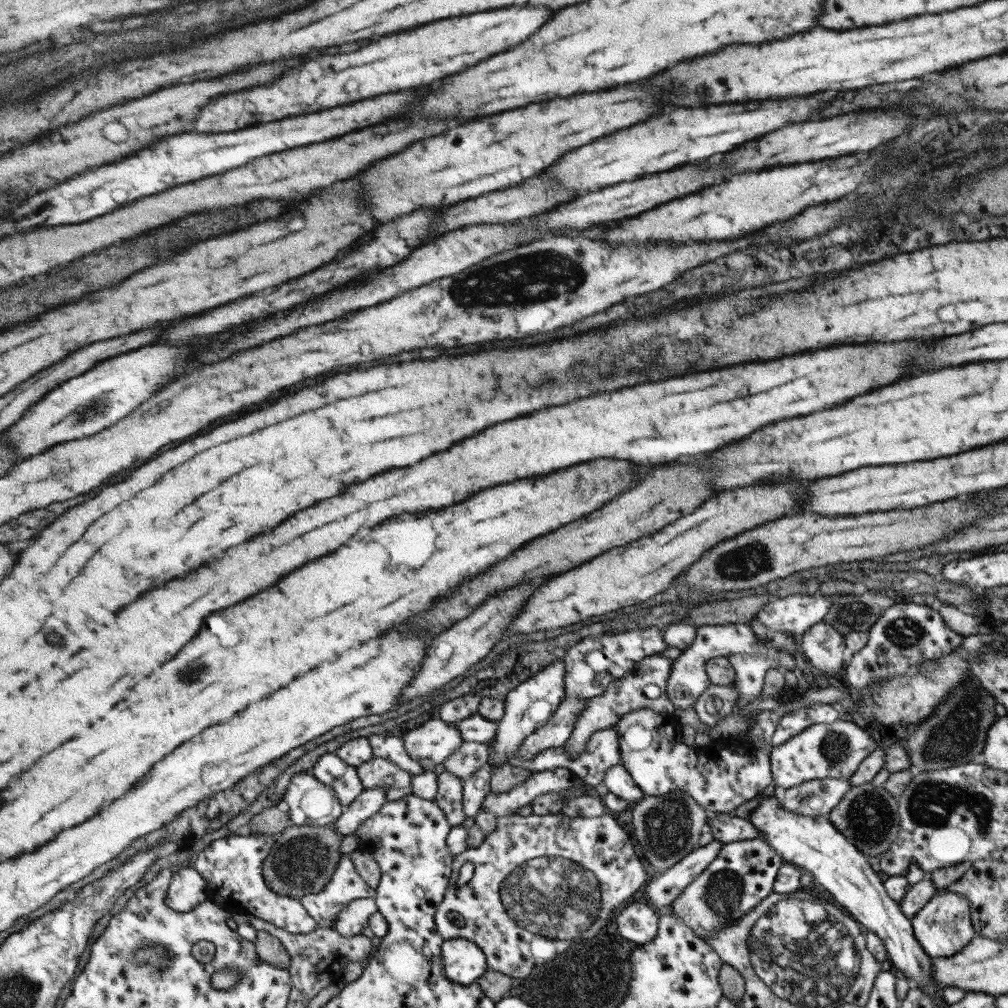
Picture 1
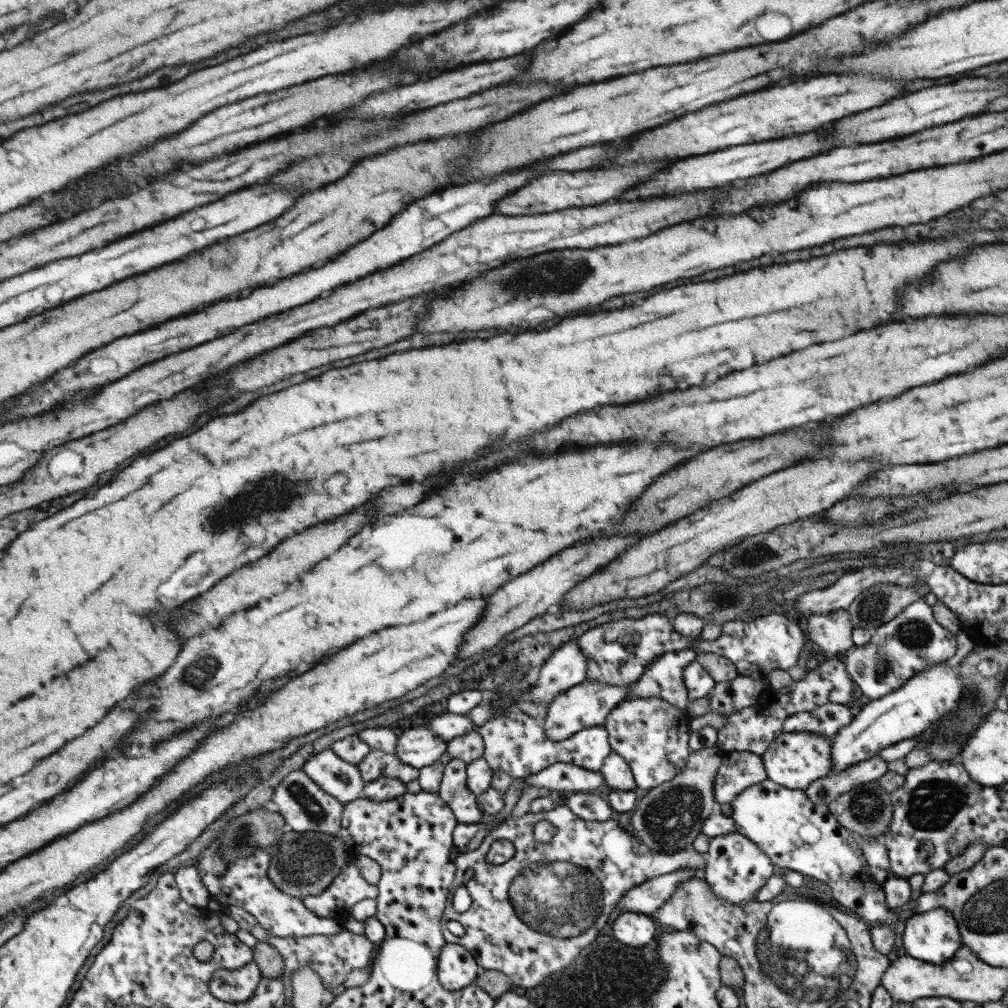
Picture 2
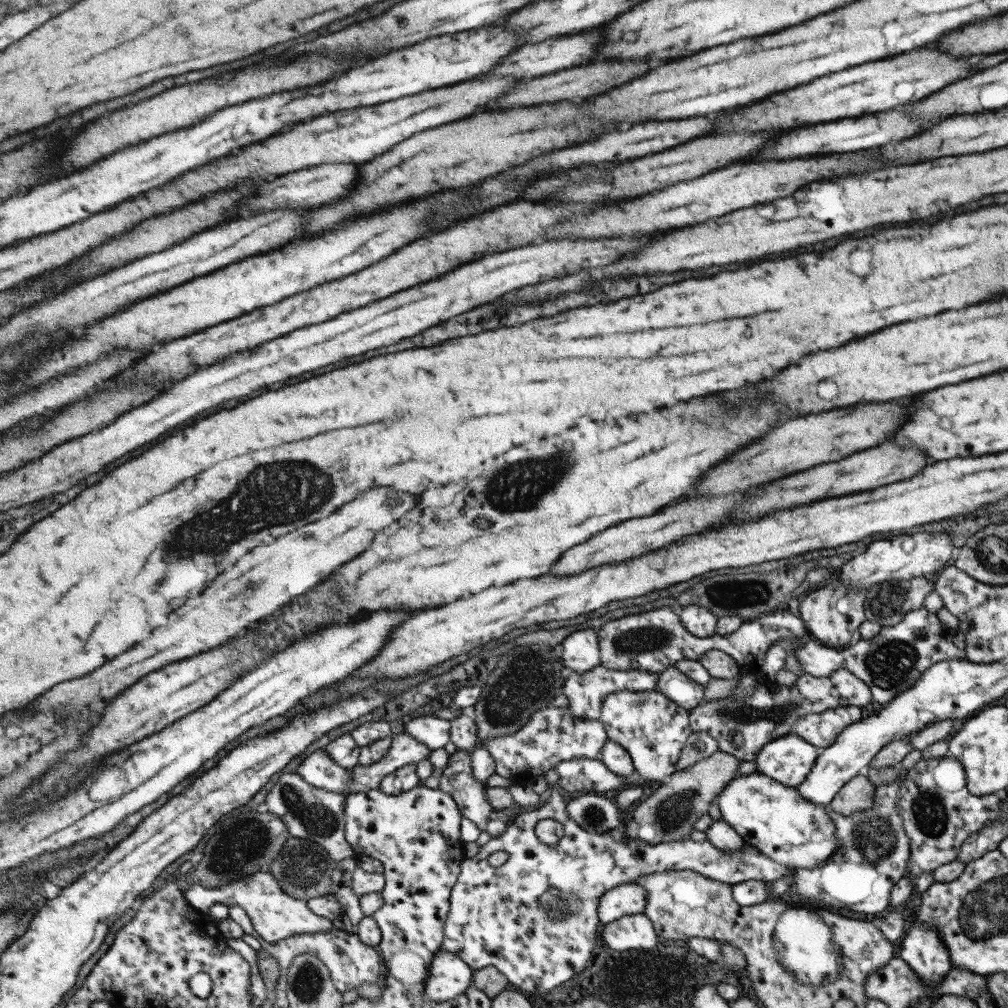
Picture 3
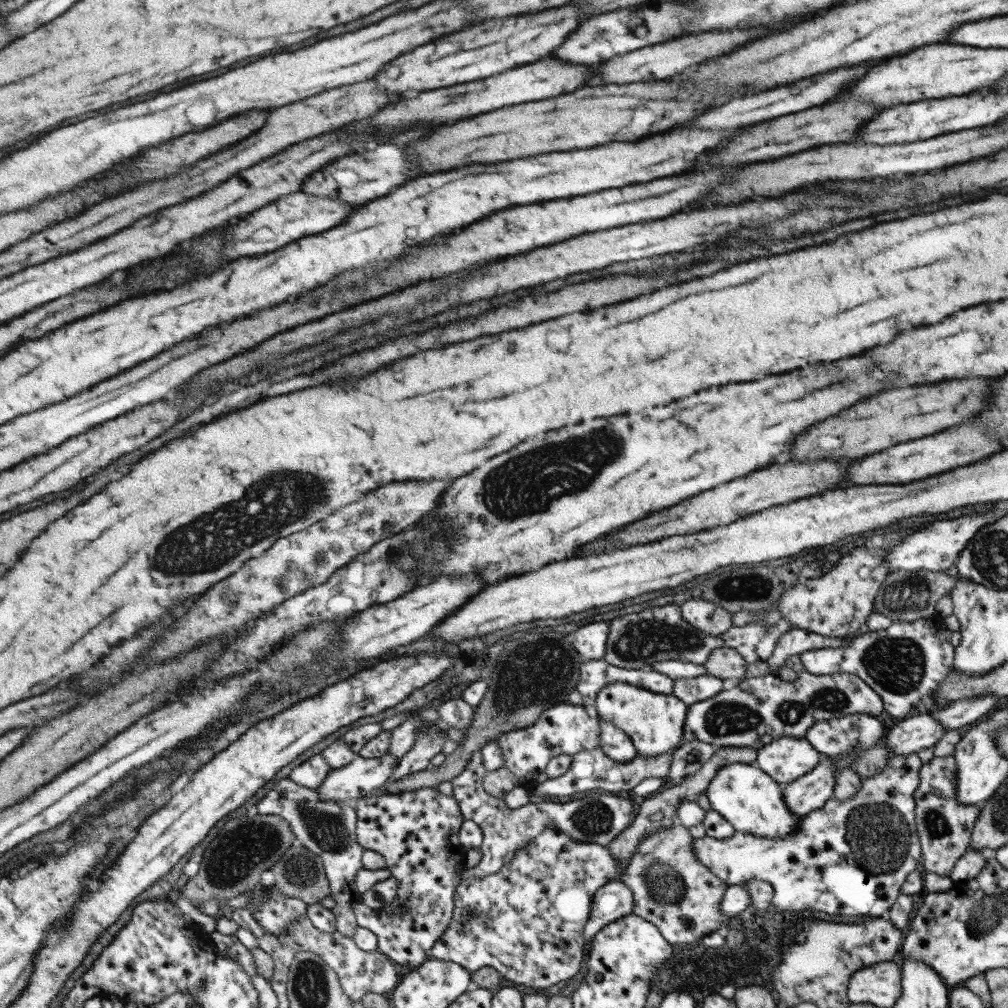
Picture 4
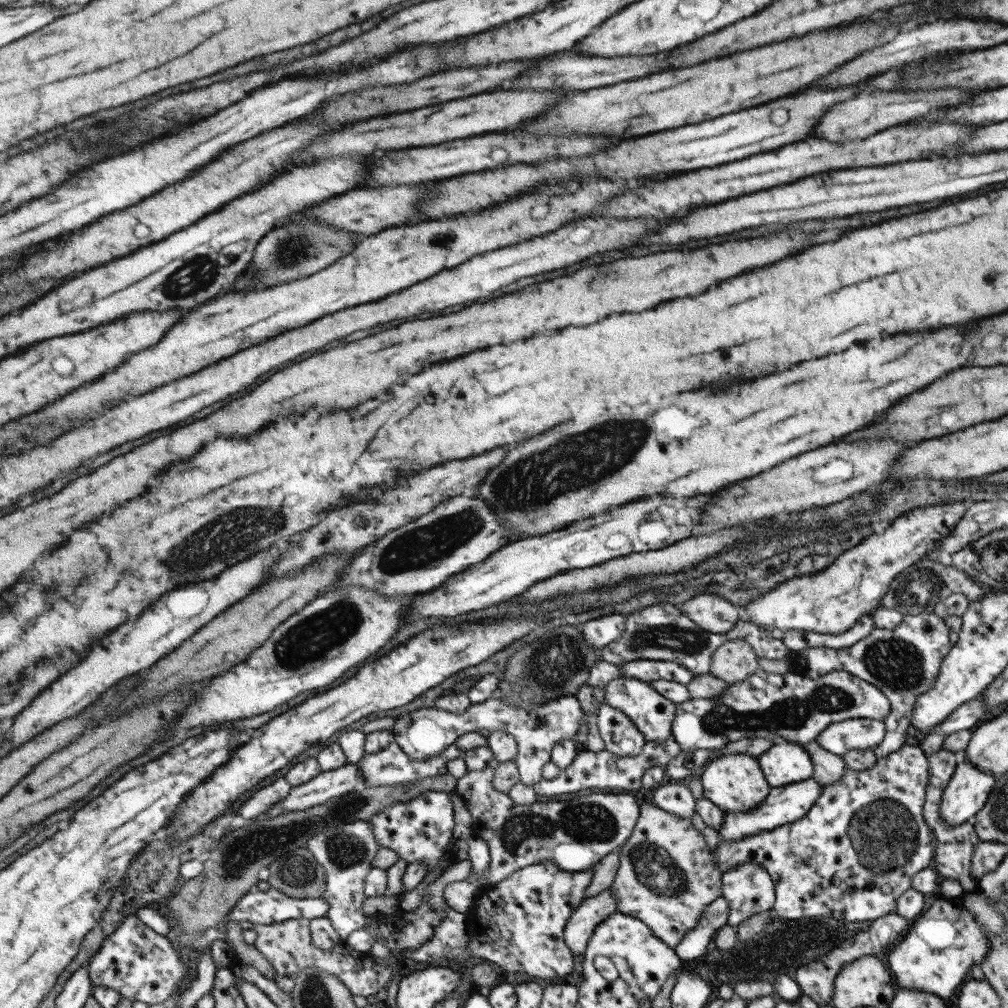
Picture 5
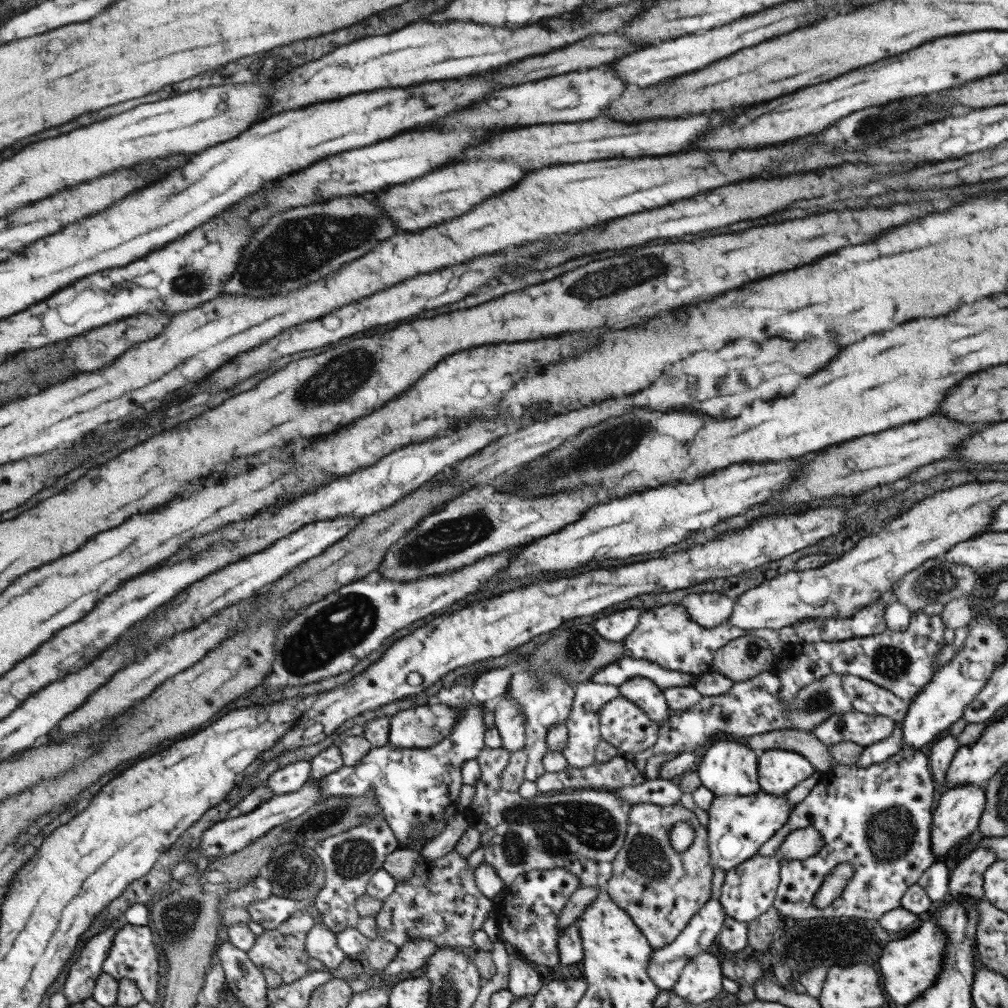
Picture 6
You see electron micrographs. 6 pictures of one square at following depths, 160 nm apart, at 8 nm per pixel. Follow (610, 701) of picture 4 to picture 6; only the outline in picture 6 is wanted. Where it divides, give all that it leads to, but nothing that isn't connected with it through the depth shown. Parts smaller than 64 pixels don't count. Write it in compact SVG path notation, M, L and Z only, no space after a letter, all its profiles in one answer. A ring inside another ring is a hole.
M634 676L618 686L618 696L638 706L651 720L661 725L668 718L668 706L662 689L648 678Z

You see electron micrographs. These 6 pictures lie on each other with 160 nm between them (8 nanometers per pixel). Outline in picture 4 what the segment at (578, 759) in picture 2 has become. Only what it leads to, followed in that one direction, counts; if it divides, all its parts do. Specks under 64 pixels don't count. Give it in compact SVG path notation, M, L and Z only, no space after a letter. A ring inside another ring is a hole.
M563 701L546 708L529 727L509 730L497 737L503 753L503 767L512 772L517 786L531 789L535 779L543 772L551 758L559 755L573 756L581 751L591 751L598 746L599 720L591 718L581 705Z

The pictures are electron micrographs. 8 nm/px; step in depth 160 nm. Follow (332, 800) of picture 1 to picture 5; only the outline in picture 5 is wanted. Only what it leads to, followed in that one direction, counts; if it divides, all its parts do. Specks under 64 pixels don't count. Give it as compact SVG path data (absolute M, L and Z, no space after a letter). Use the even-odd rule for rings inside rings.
M281 777L271 785L262 788L239 808L239 815L243 818L257 819L260 814L270 812L293 788L289 783L285 777ZM355 821L344 827L321 829L308 840L307 847L315 859L326 869L327 890L322 897L331 904L328 916L335 930L347 940L356 930L365 928L365 883L369 872L373 870L373 860L381 848L371 825L367 821Z

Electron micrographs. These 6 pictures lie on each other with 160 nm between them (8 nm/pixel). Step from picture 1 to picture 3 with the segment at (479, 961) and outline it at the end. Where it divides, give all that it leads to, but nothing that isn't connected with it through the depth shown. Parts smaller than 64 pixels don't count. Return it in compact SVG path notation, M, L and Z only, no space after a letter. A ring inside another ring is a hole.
M439 950L424 980L424 995L429 1001L455 1000L467 992L471 979L472 970L458 954Z

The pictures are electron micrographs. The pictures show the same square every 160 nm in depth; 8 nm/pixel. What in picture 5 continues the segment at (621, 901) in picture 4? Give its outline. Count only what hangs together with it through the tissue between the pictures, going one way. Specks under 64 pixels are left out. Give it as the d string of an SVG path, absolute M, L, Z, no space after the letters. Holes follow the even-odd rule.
M611 889L583 898L581 904L570 913L563 929L563 940L573 956L585 950L596 924L615 911L616 898Z

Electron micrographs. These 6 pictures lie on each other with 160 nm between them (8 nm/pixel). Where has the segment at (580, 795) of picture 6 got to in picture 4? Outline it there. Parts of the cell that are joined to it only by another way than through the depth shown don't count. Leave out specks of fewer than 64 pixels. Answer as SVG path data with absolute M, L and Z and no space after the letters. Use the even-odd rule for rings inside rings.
M477 751L469 757L463 771L451 779L453 798L458 802L462 816L475 822L482 832L482 843L478 848L481 852L481 860L477 866L465 869L460 882L465 878L483 878L483 876L495 875L507 862L513 858L513 853L524 847L534 836L537 836L547 825L553 825L574 841L584 843L597 843L607 846L633 819L632 802L603 794L591 794L583 796L573 802L555 804L542 801L537 804L528 803L520 808L507 808L501 799L493 797L482 788L482 780L487 771L481 763L481 752Z

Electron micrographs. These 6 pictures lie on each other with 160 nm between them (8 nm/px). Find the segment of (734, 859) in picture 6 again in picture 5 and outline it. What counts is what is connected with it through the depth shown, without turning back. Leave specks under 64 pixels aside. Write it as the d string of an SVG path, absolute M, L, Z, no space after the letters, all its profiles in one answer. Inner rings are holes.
M811 778L786 785L779 788L770 788L767 797L763 799L763 803L759 807L755 807L751 812L724 813L723 822L718 830L719 836L726 841L737 840L738 838L749 836L759 831L768 831L802 818L811 809L811 805L815 803L815 800L819 799L821 785Z

